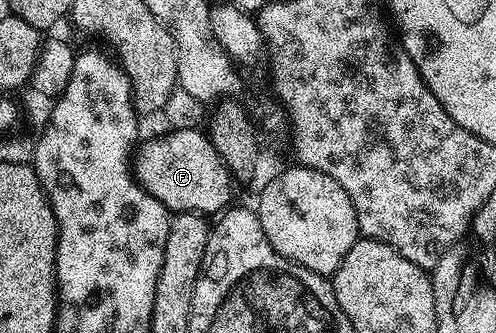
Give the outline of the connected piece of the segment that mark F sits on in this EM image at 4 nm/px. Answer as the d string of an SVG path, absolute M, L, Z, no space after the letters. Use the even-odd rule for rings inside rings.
M180 127L168 132L168 135L163 135L160 139L138 144L133 155L136 183L150 195L157 197L157 201L161 201L161 205L165 205L172 213L193 211L211 217L222 212L232 202L233 180L227 172L227 166L213 149L210 138L194 127Z

